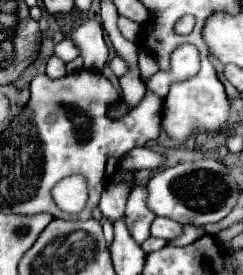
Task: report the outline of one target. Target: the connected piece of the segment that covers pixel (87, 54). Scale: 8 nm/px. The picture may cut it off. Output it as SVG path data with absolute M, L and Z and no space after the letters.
M97 20L84 22L72 33L74 45L80 49L84 59L84 69L102 71L107 61L107 46L103 37L103 30Z

